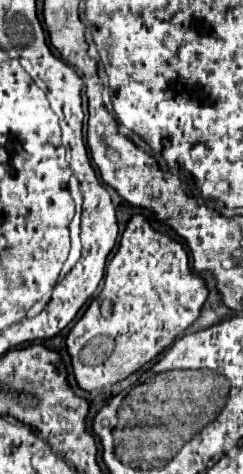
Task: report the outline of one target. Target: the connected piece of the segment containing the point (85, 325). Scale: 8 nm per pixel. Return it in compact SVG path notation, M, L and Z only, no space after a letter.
M144 215L126 223L116 255L106 269L102 299L110 301L110 315L88 311L66 337L80 389L110 387L154 361L202 313L208 301L206 281L190 271L188 253L170 235L156 231Z

